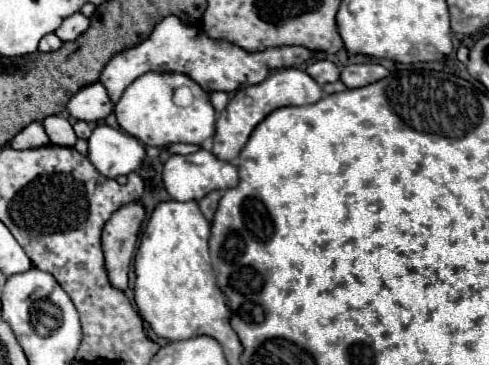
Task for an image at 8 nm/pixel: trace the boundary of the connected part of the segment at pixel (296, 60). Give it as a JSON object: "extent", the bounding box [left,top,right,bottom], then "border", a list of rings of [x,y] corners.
{"extent":[99,16,315,102],"border":[[[167,16],[163,22],[155,26],[153,34],[143,44],[117,54],[101,72],[99,82],[107,88],[111,102],[117,102],[127,90],[127,86],[135,82],[139,76],[143,76],[145,72],[185,74],[209,94],[211,92],[233,94],[241,86],[253,86],[263,82],[271,70],[301,66],[303,62],[309,62],[311,58],[315,58],[315,54],[299,46],[269,48],[267,52],[247,54],[241,48],[235,48],[233,44],[219,44],[215,40],[207,40],[203,30],[181,24],[177,16]]]}

